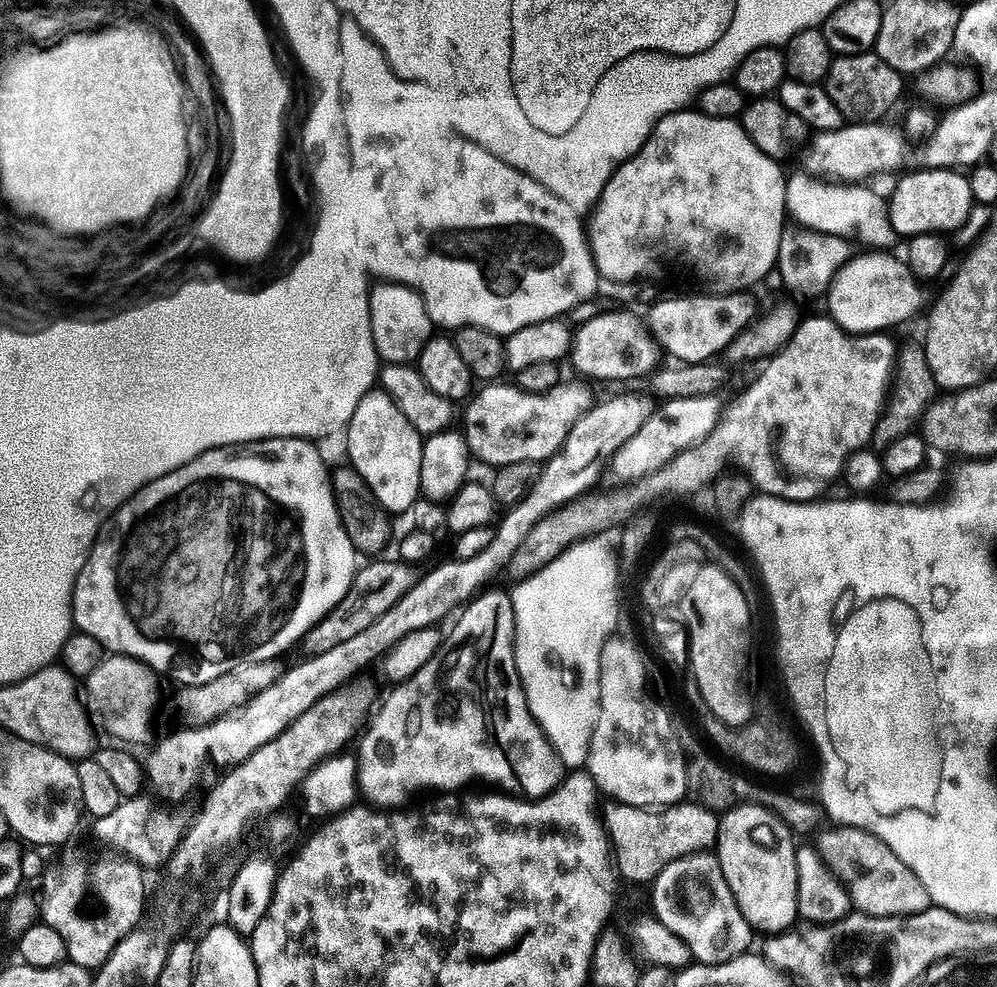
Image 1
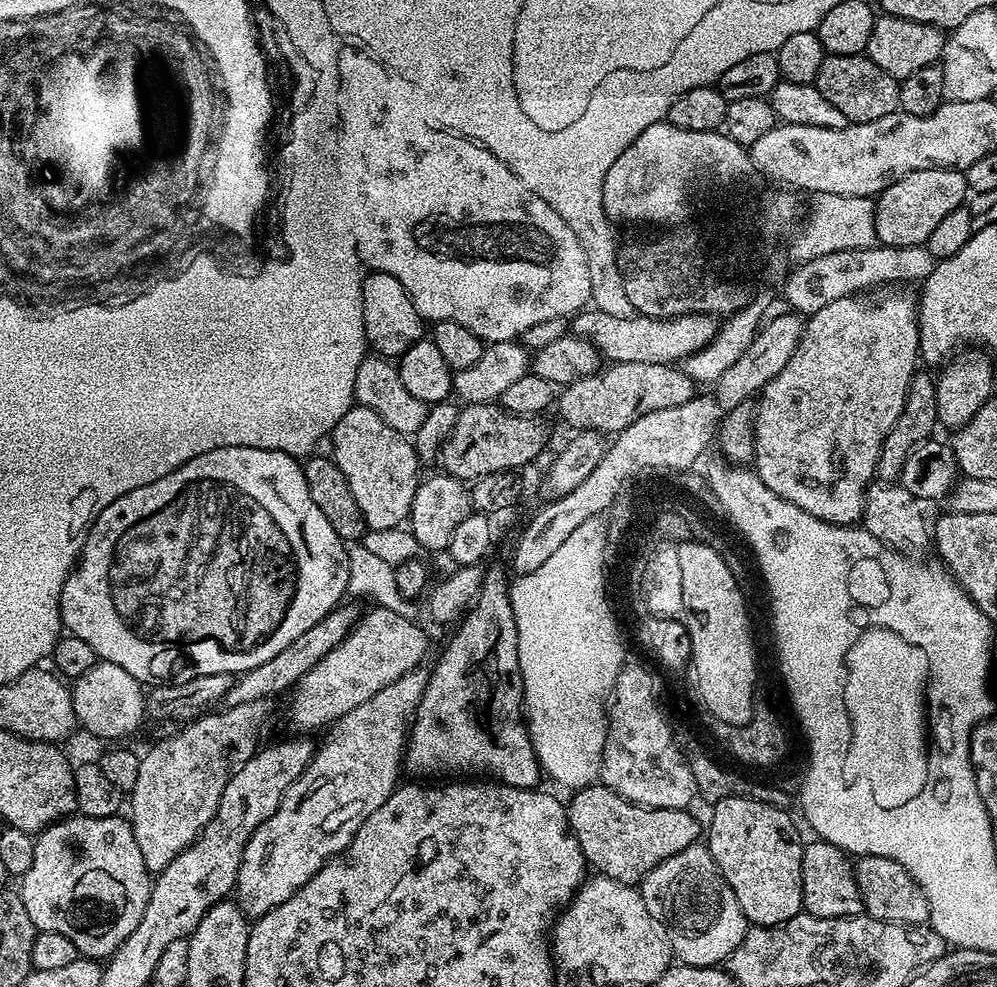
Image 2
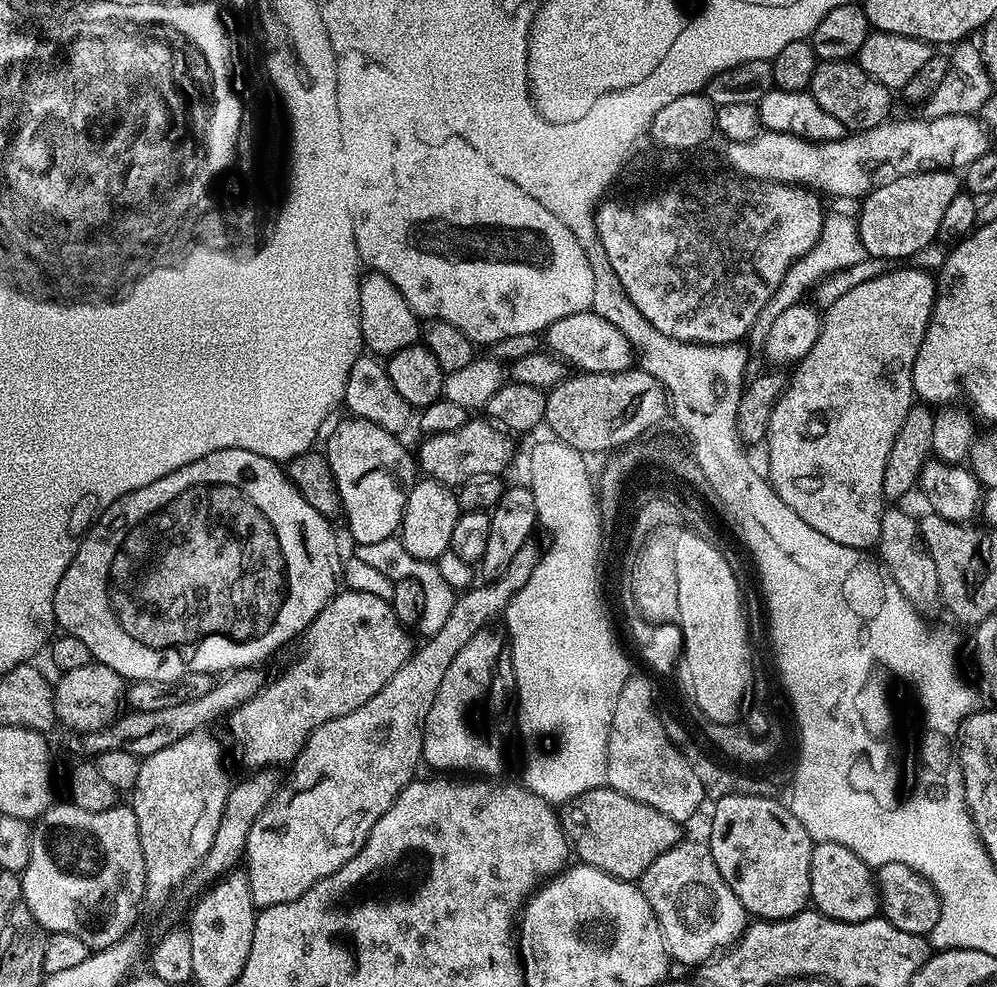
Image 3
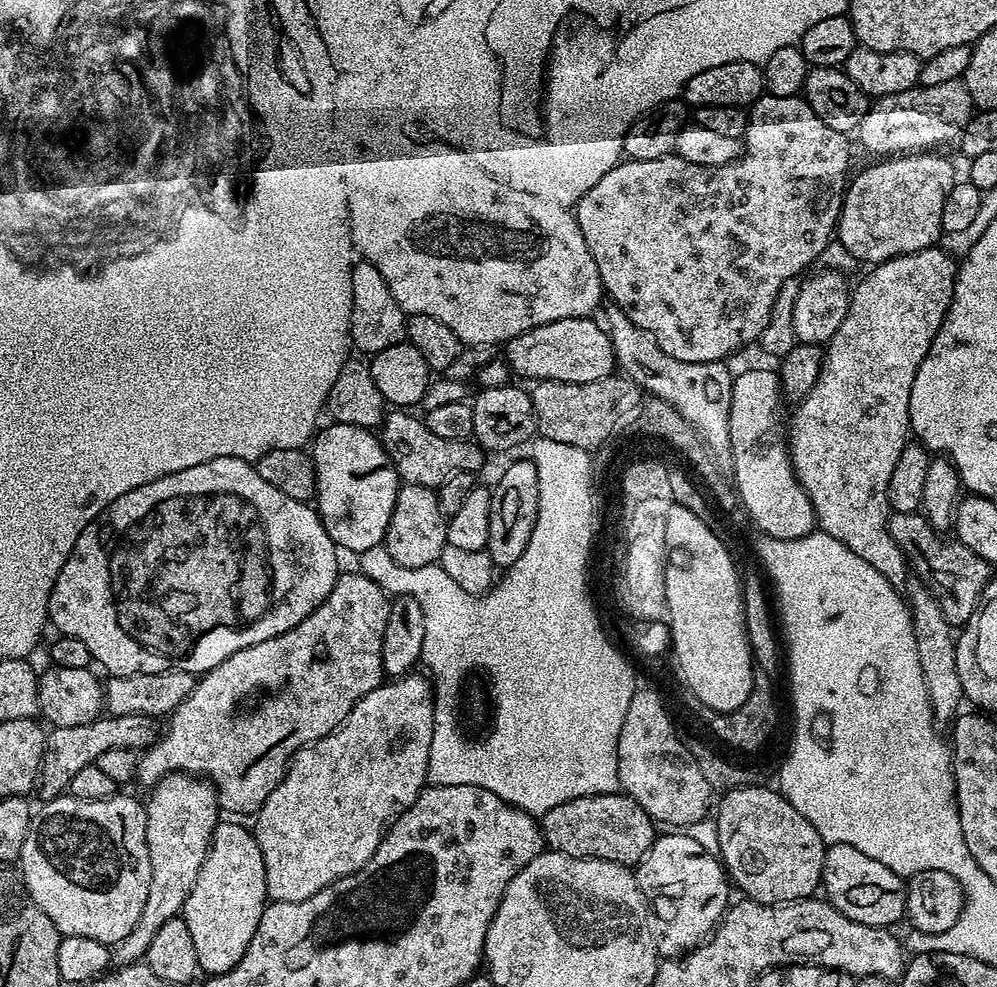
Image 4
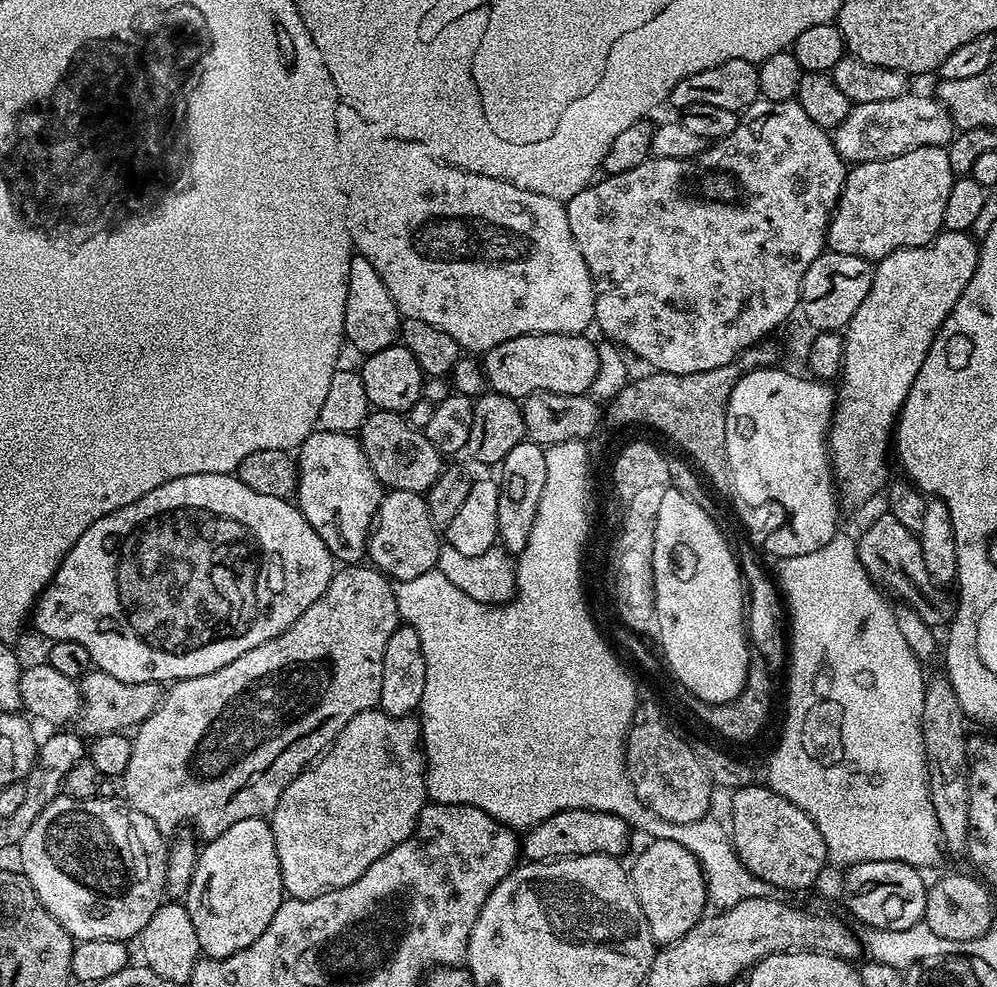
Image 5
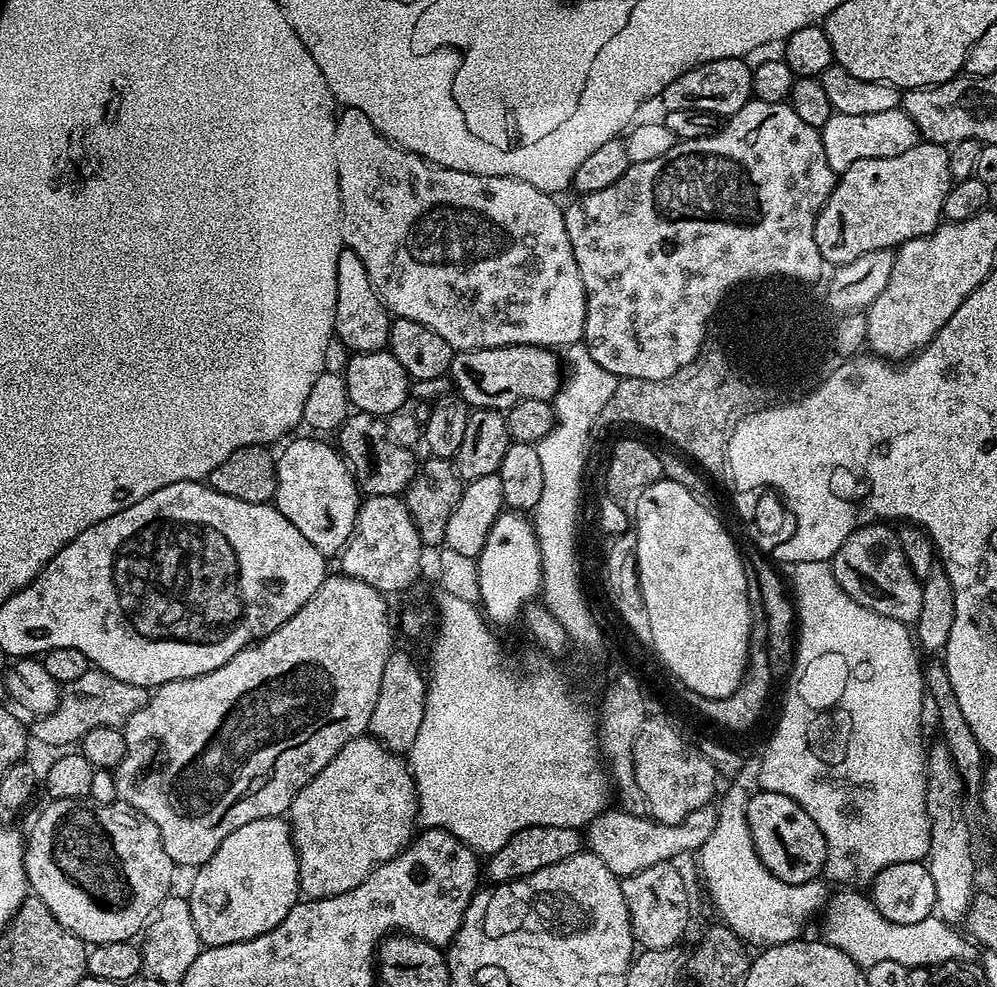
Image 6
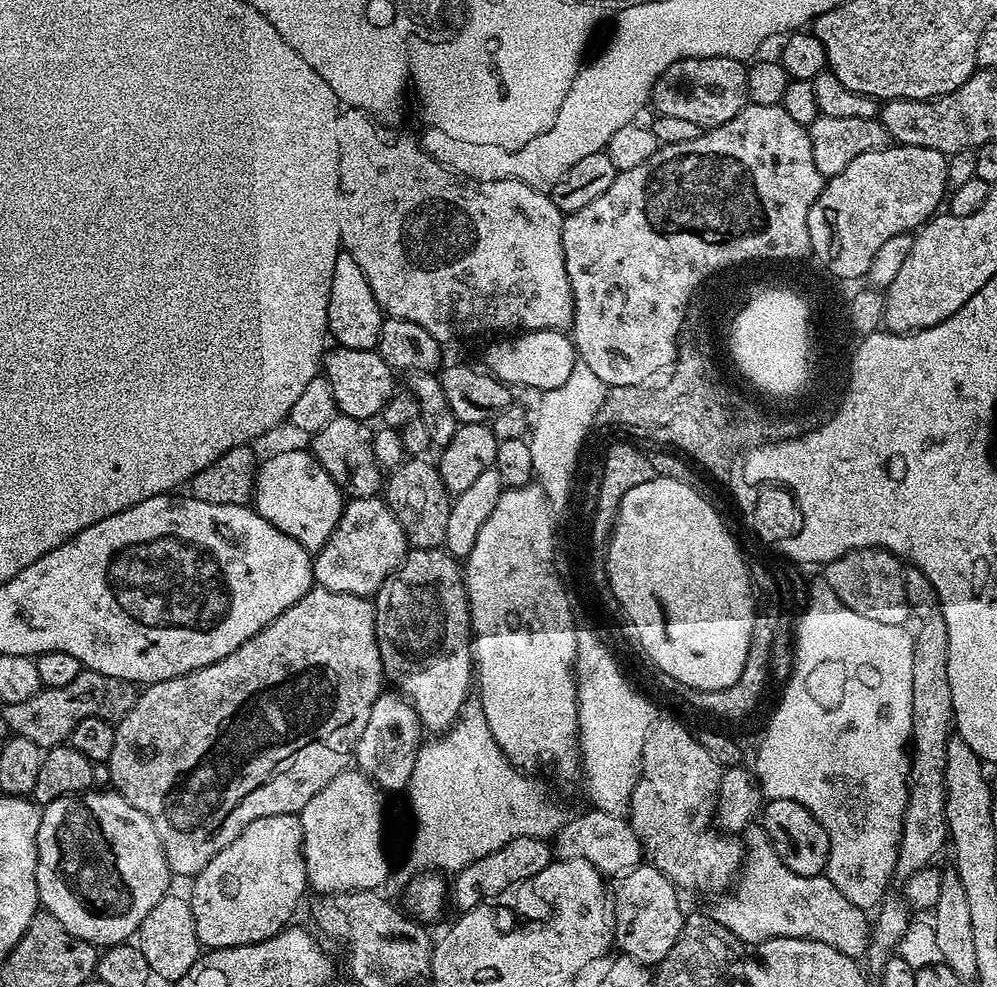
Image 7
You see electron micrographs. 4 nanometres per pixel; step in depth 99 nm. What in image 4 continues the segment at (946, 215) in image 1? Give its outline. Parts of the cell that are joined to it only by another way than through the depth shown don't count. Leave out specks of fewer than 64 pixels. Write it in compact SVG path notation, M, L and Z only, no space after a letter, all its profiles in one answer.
M921 150L915 154L897 154L891 158L877 159L877 164L872 164L869 168L864 168L860 173L853 175L849 179L844 190L844 205L840 207L840 221L836 224L834 233L835 239L840 242L858 262L864 260L868 266L875 266L880 264L883 260L889 260L895 256L905 256L906 254L914 254L921 252L927 248L933 247L939 241L942 233L940 227L942 226L942 206L946 202L946 194L950 194L950 190L958 183L958 175L956 176L956 168L944 156L935 156L937 153L932 150Z

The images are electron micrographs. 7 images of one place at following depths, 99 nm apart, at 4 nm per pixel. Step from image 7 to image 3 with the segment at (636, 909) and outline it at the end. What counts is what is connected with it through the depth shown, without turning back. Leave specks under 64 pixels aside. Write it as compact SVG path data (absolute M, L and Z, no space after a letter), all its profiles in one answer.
M685 839L683 842L675 844L670 850L666 850L666 854L662 854L658 858L654 858L654 862L644 875L640 877L638 886L644 891L644 897L646 902L650 902L650 906L654 910L654 914L658 918L658 926L662 930L662 938L664 939L664 945L668 947L669 957L673 961L676 960L680 964L696 964L695 966L703 965L705 962L713 959L721 950L727 950L740 939L741 934L744 932L746 925L749 923L750 917L745 912L742 902L738 902L738 898L734 894L734 890L730 890L730 886L726 886L726 882L722 878L722 874L718 874L718 866L714 866L714 858L712 852L708 849L707 843L700 842L695 844L694 841Z

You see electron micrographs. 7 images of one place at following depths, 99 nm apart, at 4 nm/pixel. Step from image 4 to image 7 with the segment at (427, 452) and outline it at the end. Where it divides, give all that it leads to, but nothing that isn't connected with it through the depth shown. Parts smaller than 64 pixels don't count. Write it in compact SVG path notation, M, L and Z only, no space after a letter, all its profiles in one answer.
M337 414L322 430L311 437L310 451L316 460L330 474L340 491L348 498L366 498L377 495L382 488L382 468L376 463L372 449L373 433L363 420Z

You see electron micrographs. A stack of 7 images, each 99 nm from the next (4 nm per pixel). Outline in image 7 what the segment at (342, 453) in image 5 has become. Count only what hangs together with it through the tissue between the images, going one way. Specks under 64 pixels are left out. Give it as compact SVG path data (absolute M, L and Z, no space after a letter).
M288 446L281 455L263 461L256 469L256 513L282 534L298 541L309 554L319 552L326 538L330 538L345 503L344 493L330 474L322 470L311 451Z

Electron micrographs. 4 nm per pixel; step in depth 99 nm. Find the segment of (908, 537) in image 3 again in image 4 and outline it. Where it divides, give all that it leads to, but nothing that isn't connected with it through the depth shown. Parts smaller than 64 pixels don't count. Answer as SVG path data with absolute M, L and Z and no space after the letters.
M913 583L907 589L906 596L910 601L914 642L918 650L918 666L922 666L922 678L926 682L928 701L932 707L932 719L937 725L943 726L944 723L947 725L961 711L960 700L965 699L962 682L958 678L956 669L954 628L946 622L946 614L942 614L942 608L936 597L923 584Z

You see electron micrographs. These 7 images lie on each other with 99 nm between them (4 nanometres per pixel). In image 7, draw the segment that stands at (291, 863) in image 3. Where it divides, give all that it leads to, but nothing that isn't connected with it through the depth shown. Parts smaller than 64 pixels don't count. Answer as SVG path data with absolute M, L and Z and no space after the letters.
M359 770L338 774L298 813L304 831L304 861L308 888L316 894L370 892L388 880L384 853L384 797L377 784Z

